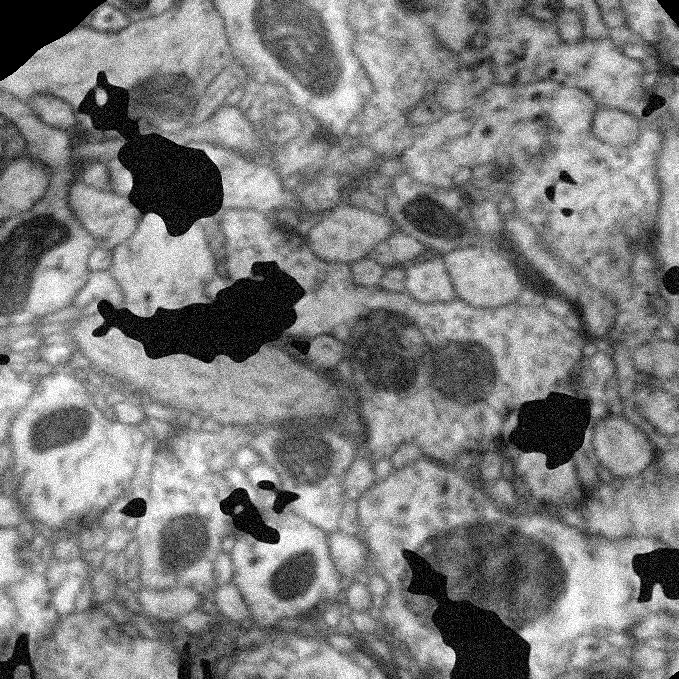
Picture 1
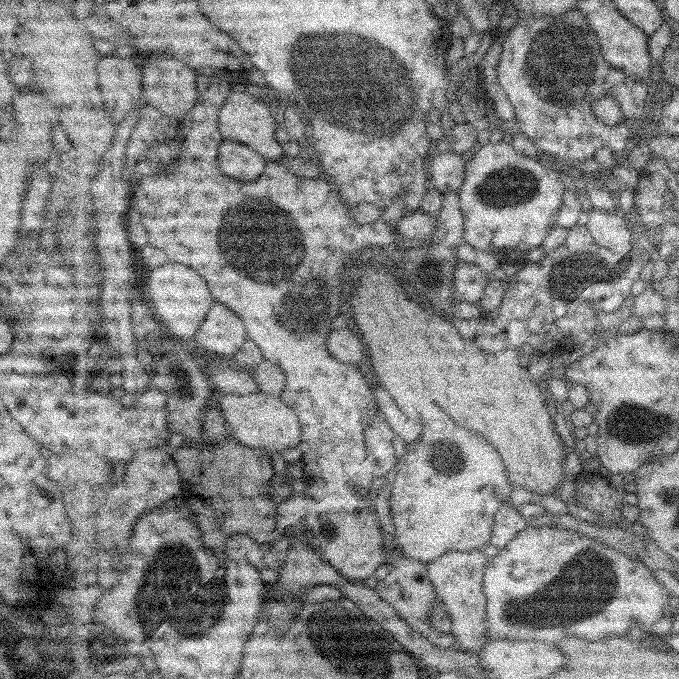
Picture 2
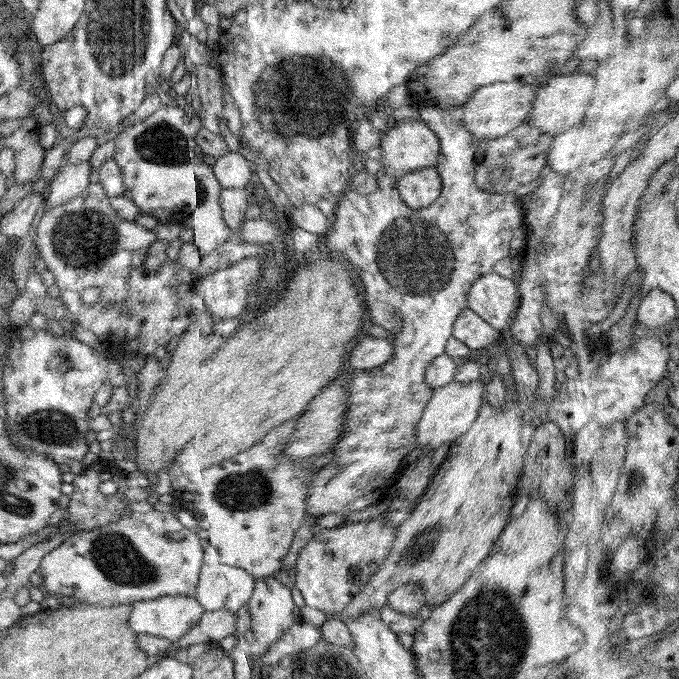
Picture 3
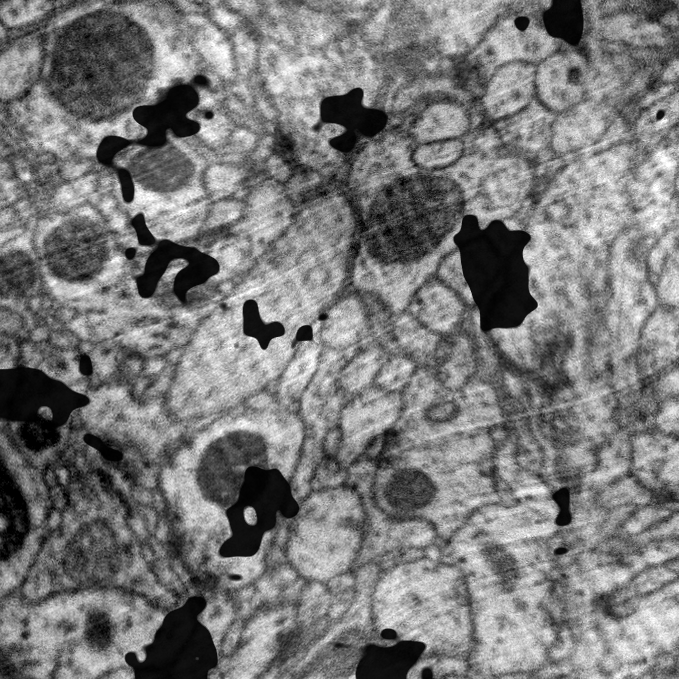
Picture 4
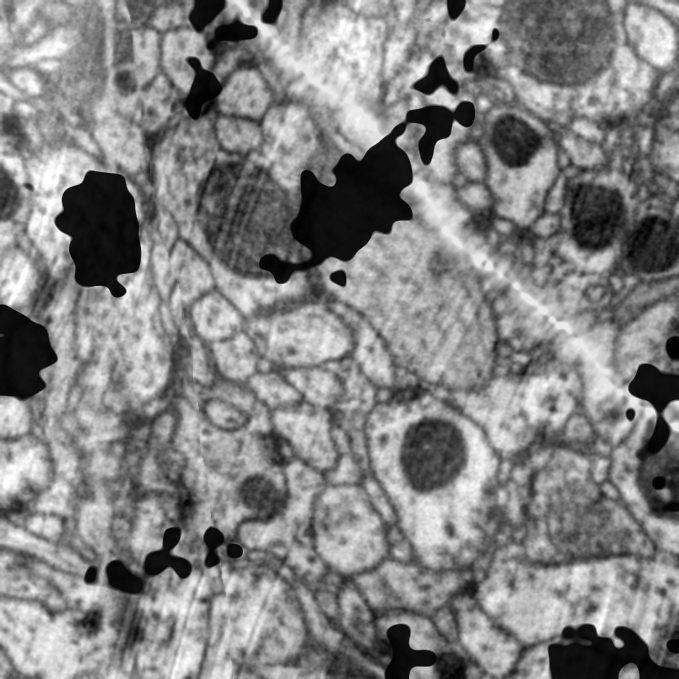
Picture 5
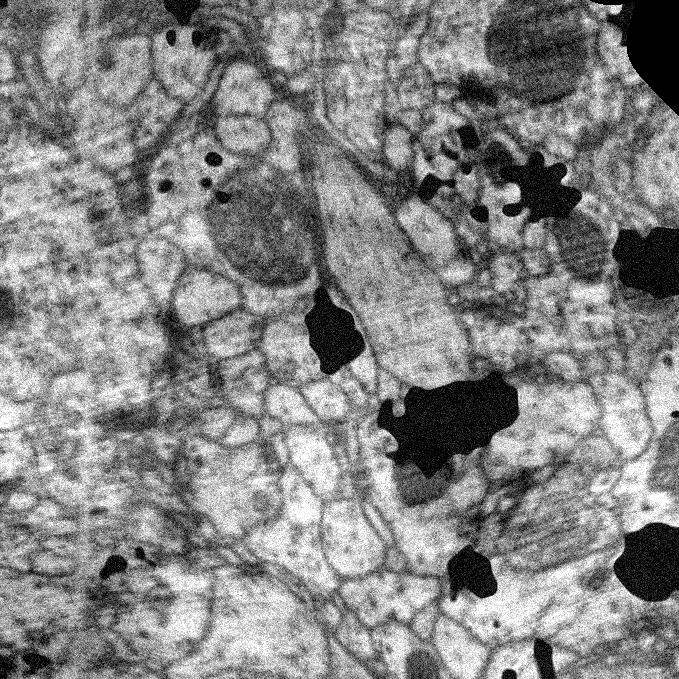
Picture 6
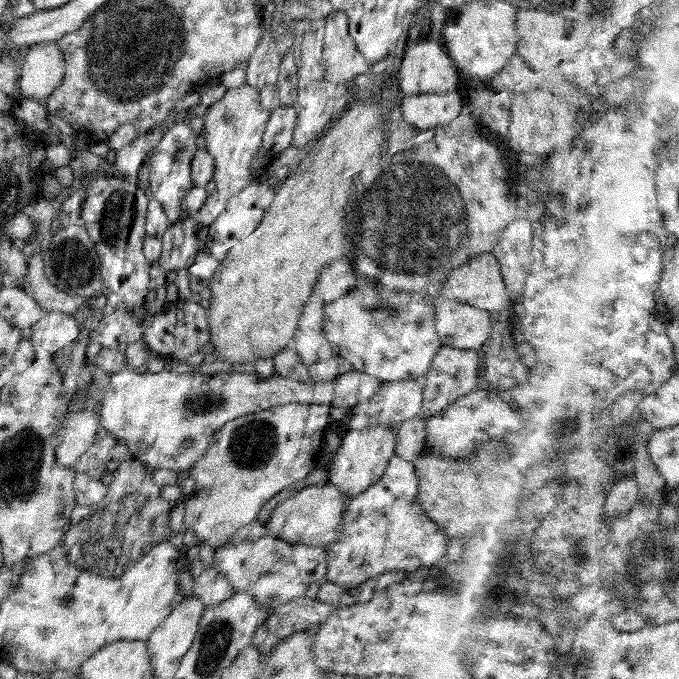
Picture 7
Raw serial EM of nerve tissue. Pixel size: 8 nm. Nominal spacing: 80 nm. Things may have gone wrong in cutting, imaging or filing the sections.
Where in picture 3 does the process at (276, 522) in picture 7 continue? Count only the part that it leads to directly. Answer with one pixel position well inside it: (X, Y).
(333, 565)

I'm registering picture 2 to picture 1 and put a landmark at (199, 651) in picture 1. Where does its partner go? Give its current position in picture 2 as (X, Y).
(627, 183)

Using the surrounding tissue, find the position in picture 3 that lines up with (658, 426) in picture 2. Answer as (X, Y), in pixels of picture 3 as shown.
(25, 429)

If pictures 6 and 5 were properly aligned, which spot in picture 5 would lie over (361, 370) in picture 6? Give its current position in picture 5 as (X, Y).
(366, 360)

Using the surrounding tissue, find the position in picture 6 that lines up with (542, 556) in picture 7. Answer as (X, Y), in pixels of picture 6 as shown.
(136, 522)

